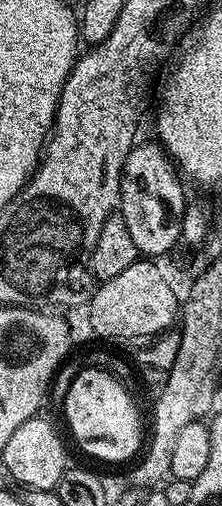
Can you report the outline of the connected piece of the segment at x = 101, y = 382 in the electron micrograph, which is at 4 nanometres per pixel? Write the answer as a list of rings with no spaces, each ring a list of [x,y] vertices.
[[[85,366],[83,370],[73,377],[72,384],[64,395],[64,419],[68,422],[68,431],[86,454],[93,455],[104,463],[124,463],[136,450],[141,450],[140,415],[136,412],[135,401],[132,400],[133,392],[106,370],[89,366]]]

